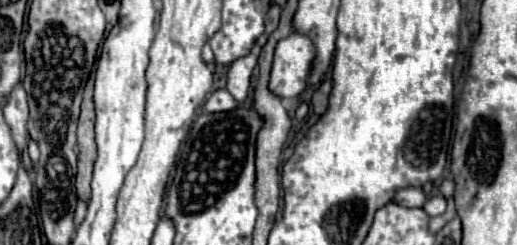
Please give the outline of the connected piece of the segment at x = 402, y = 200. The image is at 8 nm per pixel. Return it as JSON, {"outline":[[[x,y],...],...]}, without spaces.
{"outline":[[[407,187],[407,189],[397,191],[397,195],[395,195],[393,201],[397,205],[413,209],[413,207],[423,207],[423,203],[427,201],[427,197],[425,197],[425,193],[423,193],[421,187]]]}

